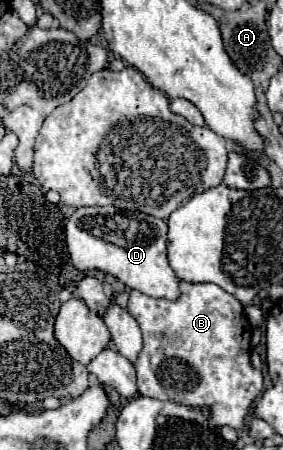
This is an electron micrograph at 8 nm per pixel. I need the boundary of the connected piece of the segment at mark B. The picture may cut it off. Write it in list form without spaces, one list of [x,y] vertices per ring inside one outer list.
[[[179,282],[179,290],[179,300],[151,298],[139,290],[129,292],[127,310],[139,322],[143,334],[143,350],[135,364],[139,394],[157,400],[173,400],[185,406],[209,406],[215,426],[231,426],[241,430],[253,400],[263,392],[263,376],[251,366],[249,360],[251,324],[245,316],[243,304],[217,284]]]

